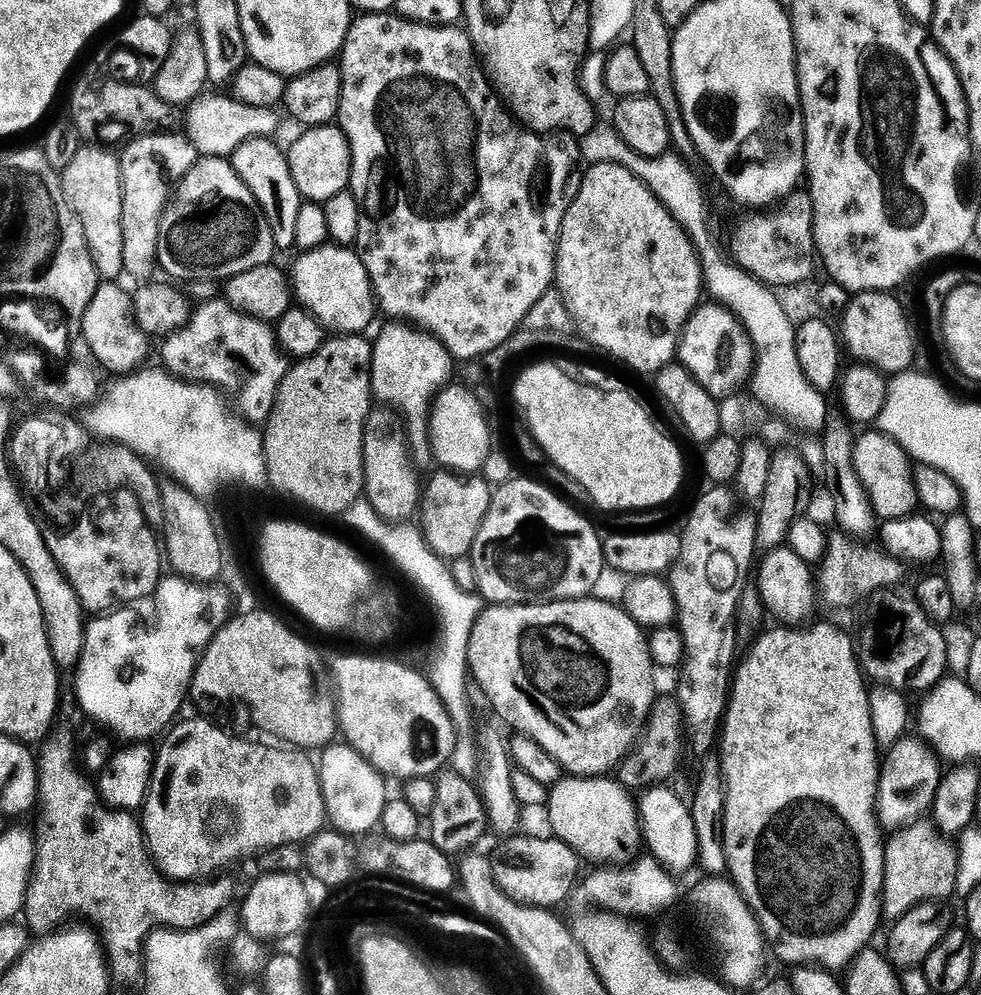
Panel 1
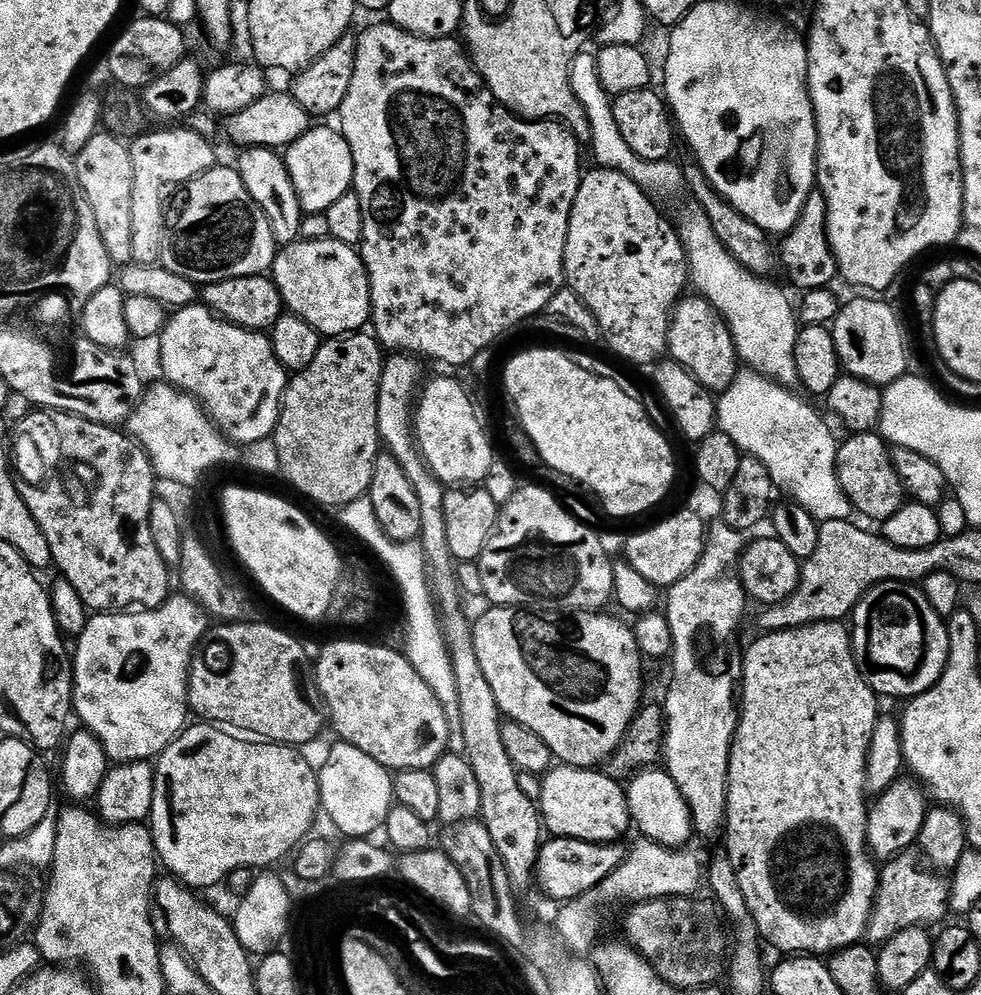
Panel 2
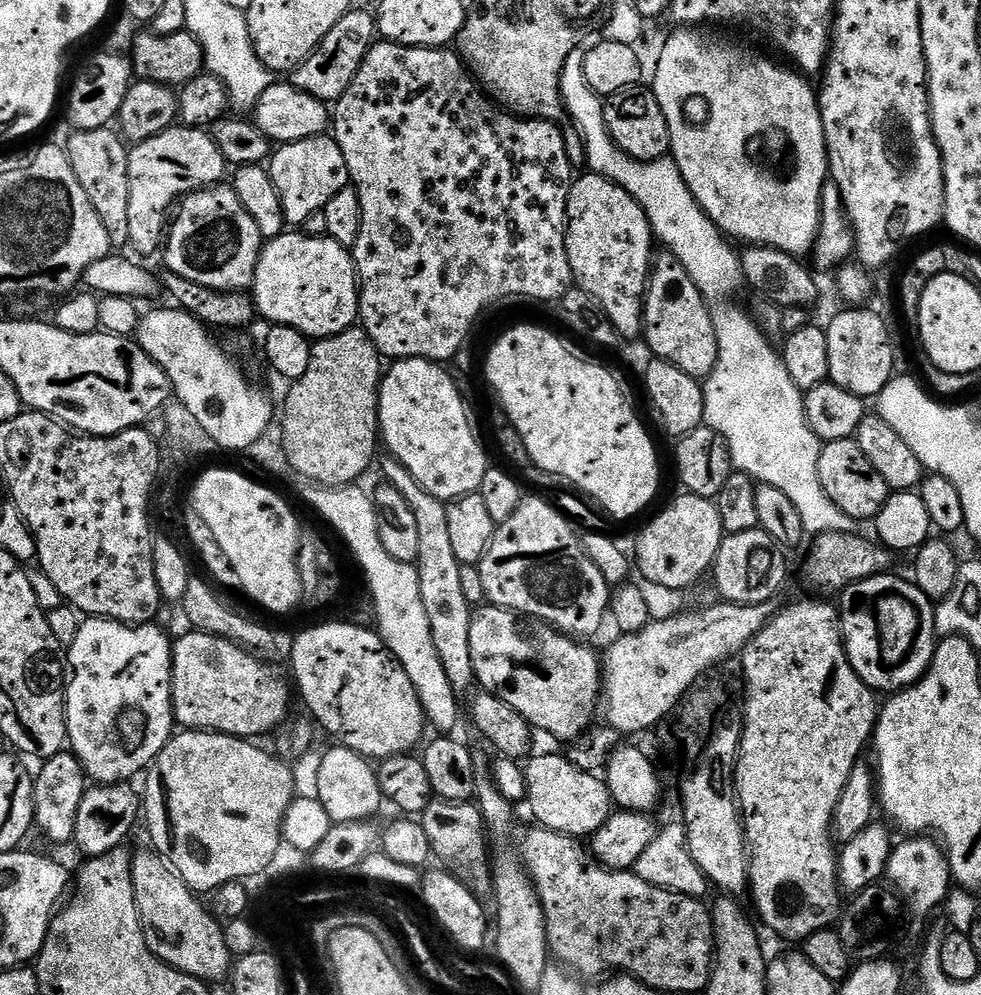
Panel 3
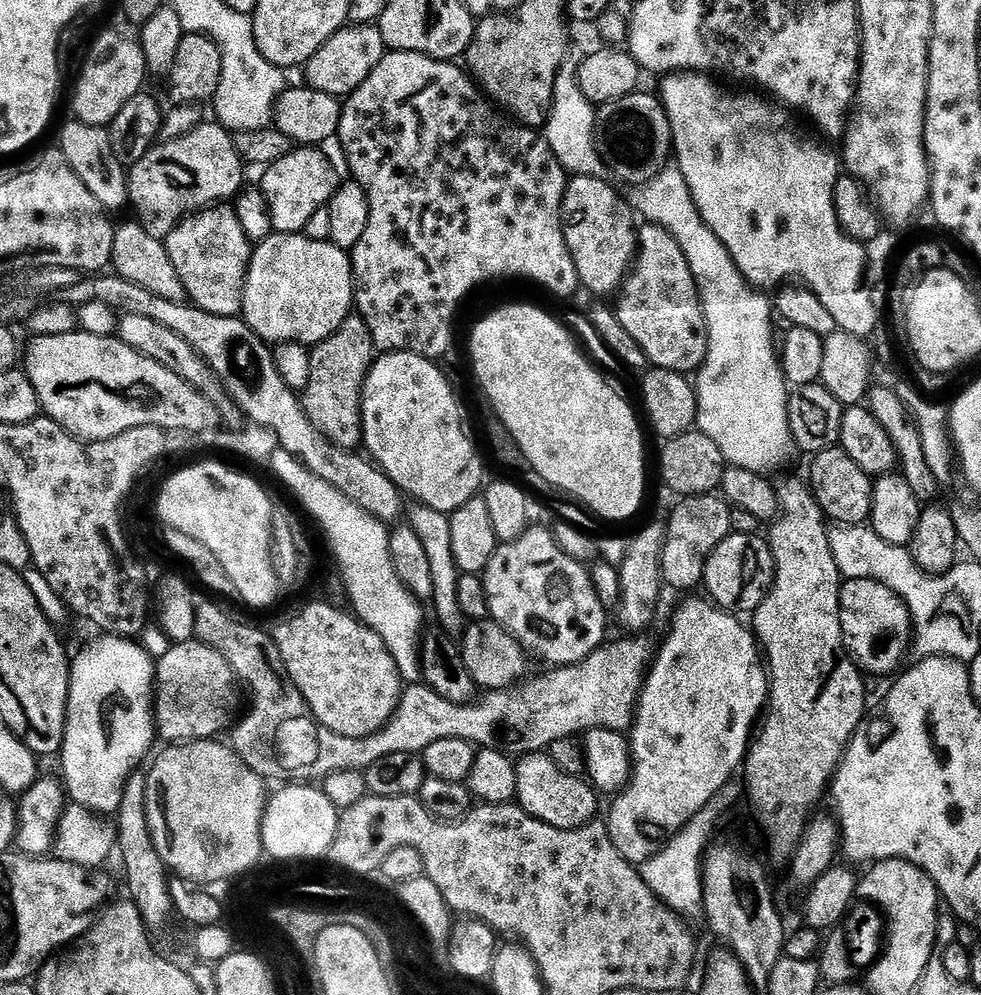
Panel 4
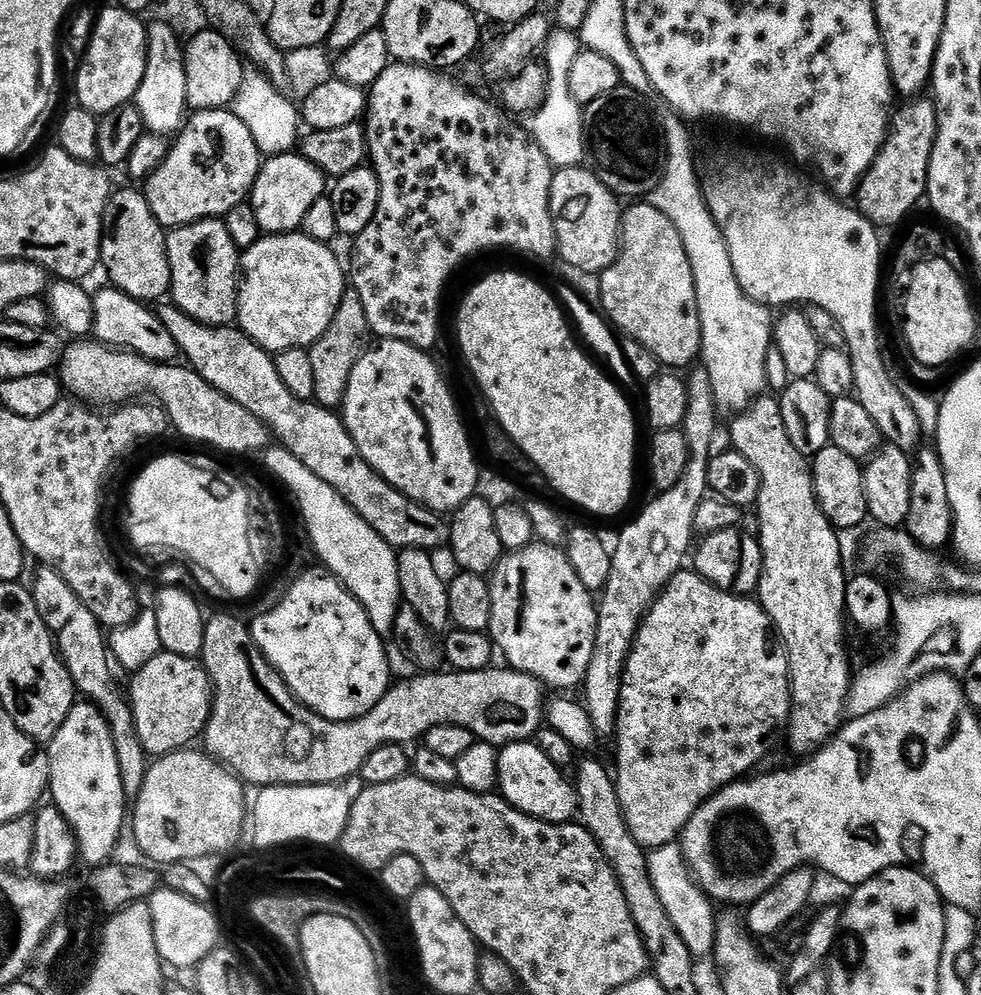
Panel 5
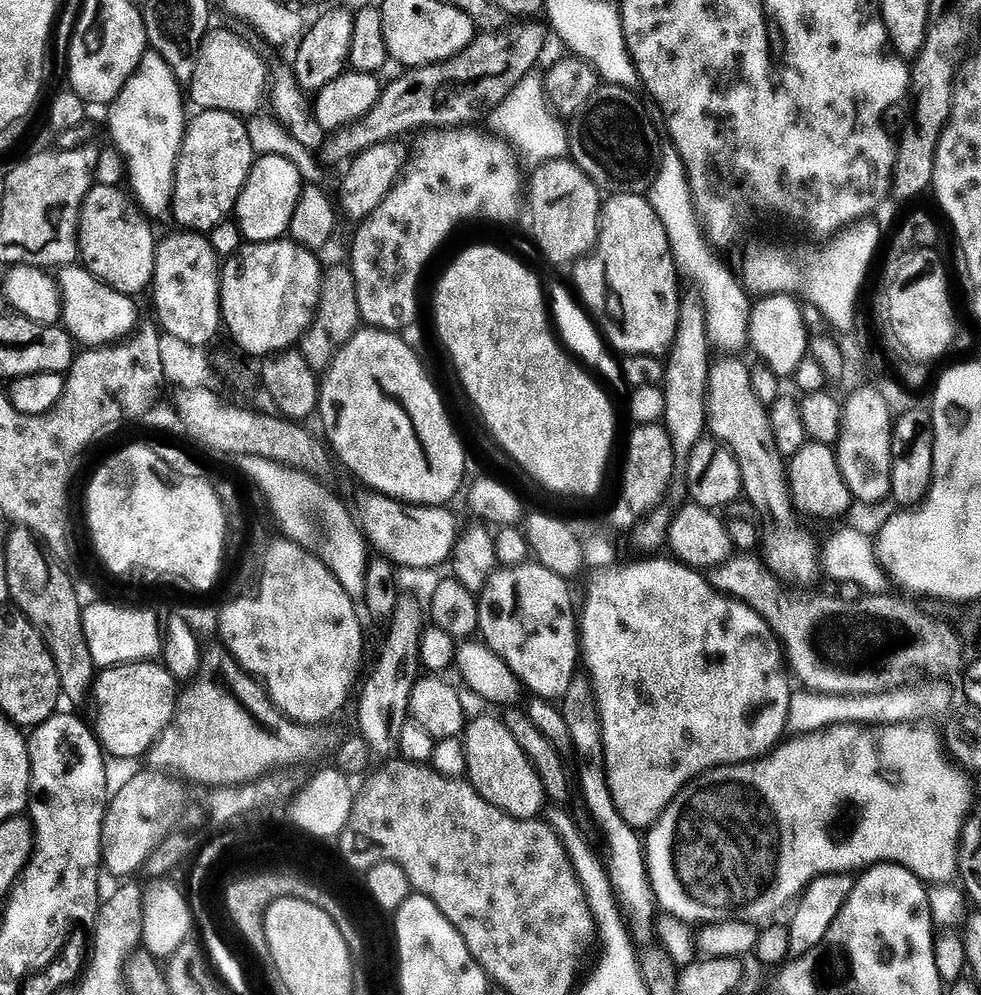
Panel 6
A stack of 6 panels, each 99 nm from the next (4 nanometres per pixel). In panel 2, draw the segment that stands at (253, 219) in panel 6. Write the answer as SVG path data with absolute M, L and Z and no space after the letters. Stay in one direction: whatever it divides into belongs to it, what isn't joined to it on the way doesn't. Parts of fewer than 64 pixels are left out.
M309 127L308 132L302 134L302 138L288 145L283 158L290 182L300 200L300 207L305 213L327 213L328 208L338 202L338 198L353 191L354 156L350 154L346 138L335 127Z

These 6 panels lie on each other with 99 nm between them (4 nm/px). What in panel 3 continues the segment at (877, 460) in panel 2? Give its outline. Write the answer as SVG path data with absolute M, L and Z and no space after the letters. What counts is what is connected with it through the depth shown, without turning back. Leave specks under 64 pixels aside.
M855 439L829 440L823 445L818 458L818 478L831 502L859 522L875 521L890 495L889 486L882 474L871 465Z

